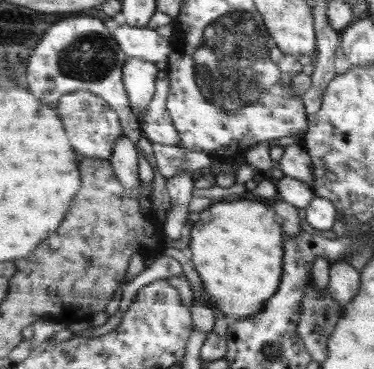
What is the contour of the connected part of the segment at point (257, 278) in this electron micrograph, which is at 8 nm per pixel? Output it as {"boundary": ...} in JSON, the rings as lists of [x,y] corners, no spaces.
{"boundary":[[[239,198],[239,201],[225,200],[216,201],[212,203],[209,207],[198,213],[199,219],[191,223],[187,230],[190,233],[190,241],[188,248],[191,251],[191,260],[195,267],[195,271],[199,273],[201,277],[202,287],[205,293],[209,294],[210,301],[213,302],[213,307],[221,309],[225,313],[229,322],[236,321],[239,318],[245,318],[245,316],[256,314],[261,311],[265,302],[268,301],[272,295],[276,294],[276,291],[280,289],[281,279],[284,275],[284,243],[283,243],[283,233],[281,233],[281,225],[275,221],[275,208],[271,205],[265,205],[263,200],[261,203],[259,201],[247,201],[247,199]]]}

